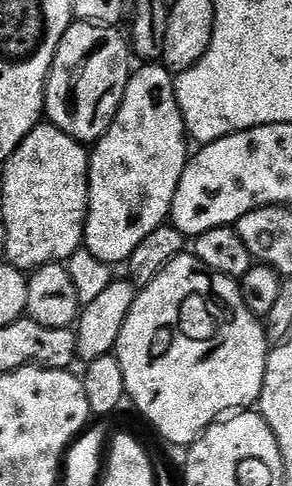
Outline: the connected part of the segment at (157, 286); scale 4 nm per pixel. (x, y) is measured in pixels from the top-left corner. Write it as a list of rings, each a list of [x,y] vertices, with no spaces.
[[[183,254],[165,264],[156,274],[156,278],[152,278],[152,282],[145,285],[135,295],[132,310],[124,318],[124,326],[120,330],[116,355],[120,362],[120,370],[124,370],[124,386],[126,387],[126,395],[129,403],[132,402],[138,407],[139,414],[168,443],[189,446],[223,414],[229,413],[231,410],[246,410],[251,406],[257,405],[260,394],[262,393],[262,387],[264,386],[268,341],[266,339],[266,329],[263,321],[245,305],[239,288],[239,281],[233,276],[225,276],[216,270],[212,270],[204,262],[200,262],[197,256],[193,254]]]

